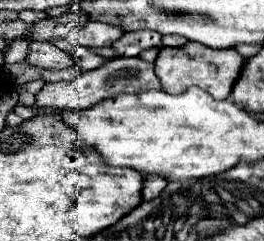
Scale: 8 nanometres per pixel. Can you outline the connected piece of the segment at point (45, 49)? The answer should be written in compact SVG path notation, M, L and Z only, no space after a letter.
M32 41L26 59L32 65L42 67L42 69L68 69L78 63L76 57L54 47L50 41Z

